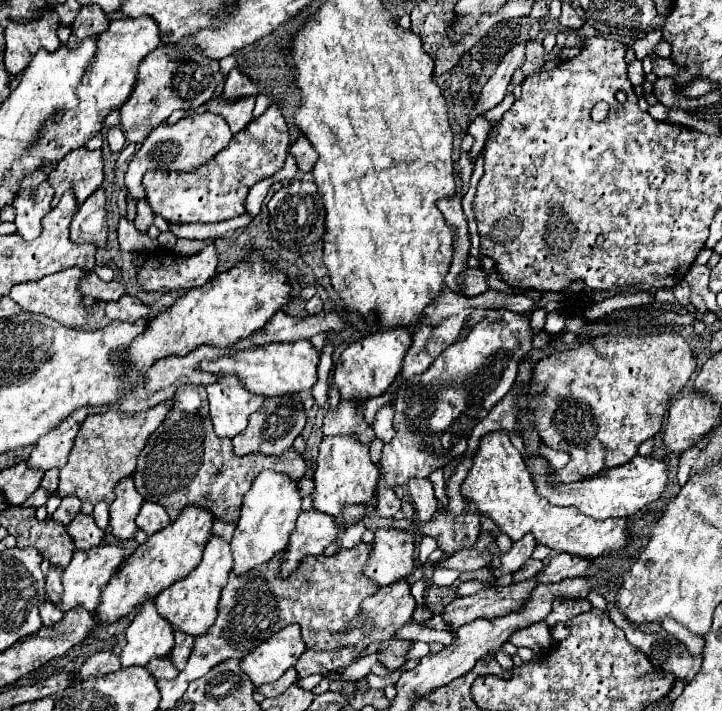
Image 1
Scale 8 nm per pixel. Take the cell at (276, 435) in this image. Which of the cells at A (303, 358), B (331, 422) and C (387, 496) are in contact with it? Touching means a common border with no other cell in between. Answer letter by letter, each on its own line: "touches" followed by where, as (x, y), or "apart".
A: touches (280, 395)
B: apart
C: apart

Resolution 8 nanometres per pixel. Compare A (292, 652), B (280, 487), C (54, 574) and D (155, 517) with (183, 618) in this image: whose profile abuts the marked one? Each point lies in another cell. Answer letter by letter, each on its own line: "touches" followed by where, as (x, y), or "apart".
A: apart
B: touches (232, 555)
C: apart
D: apart

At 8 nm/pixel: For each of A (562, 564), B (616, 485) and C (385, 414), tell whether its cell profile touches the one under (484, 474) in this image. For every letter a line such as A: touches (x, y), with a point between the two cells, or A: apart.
A: touches (577, 555)
B: touches (563, 506)
C: apart

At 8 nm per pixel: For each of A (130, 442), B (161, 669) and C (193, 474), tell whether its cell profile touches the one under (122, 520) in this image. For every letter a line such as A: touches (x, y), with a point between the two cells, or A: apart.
A: touches (115, 487)
B: apart
C: touches (136, 488)

